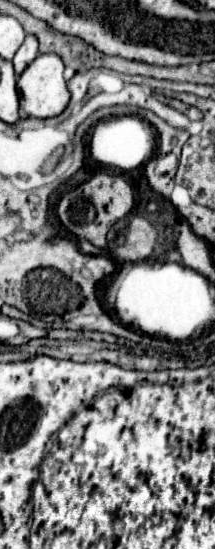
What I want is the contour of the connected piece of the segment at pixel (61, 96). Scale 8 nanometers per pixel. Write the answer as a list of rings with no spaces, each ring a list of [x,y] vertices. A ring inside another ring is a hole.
[[[40,54],[32,64],[26,66],[16,82],[16,88],[20,106],[28,116],[52,118],[66,108],[70,92],[66,92],[62,72],[62,58],[54,54]]]

